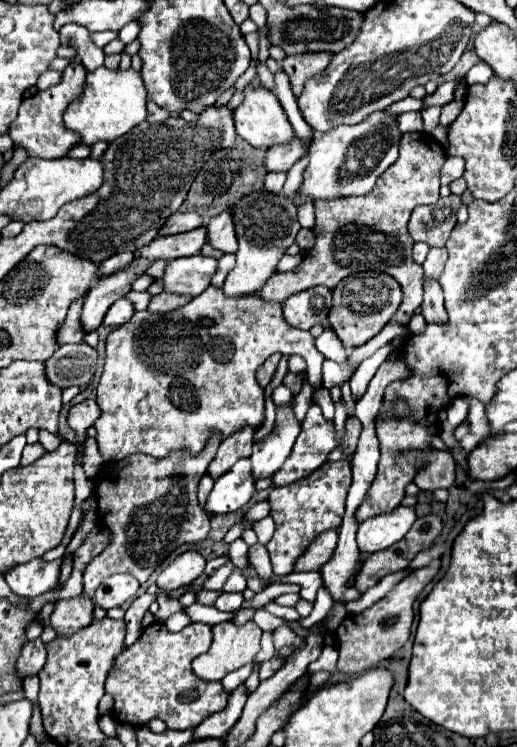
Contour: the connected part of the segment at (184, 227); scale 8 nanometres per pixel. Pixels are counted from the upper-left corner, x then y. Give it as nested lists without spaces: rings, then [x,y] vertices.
[[[176,212],[172,214],[164,228],[160,230],[160,234],[168,236],[168,234],[180,234],[180,232],[190,232],[190,230],[196,230],[204,226],[204,218],[202,216],[196,216],[196,212]]]

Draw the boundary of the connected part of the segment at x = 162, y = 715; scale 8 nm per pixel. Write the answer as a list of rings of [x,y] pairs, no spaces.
[[[154,622],[144,628],[142,636],[136,640],[134,646],[120,652],[114,660],[114,666],[106,680],[106,694],[114,698],[114,718],[120,724],[132,724],[132,726],[144,726],[152,718],[160,718],[170,730],[188,730],[196,728],[204,718],[210,714],[216,714],[226,708],[226,690],[220,682],[206,682],[200,680],[192,672],[192,660],[206,652],[212,642],[212,630],[208,624],[188,624],[180,632],[168,632],[168,628],[162,622]]]

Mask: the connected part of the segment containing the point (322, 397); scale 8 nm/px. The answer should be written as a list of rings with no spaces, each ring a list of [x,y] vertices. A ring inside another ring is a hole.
[[[326,388],[316,390],[314,392],[314,402],[324,410],[324,414],[326,414],[328,420],[334,420],[334,402],[330,398],[330,390],[326,390]]]

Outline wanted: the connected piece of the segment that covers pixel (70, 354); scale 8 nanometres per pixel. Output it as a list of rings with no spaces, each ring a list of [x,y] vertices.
[[[86,342],[64,344],[44,362],[48,382],[58,388],[86,386],[96,372],[98,354]]]

